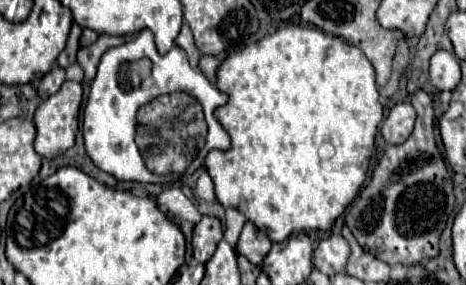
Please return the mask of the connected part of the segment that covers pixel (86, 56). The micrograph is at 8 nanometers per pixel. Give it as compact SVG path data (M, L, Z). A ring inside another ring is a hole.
M99 35L99 39L89 45L89 47L83 47L79 49L79 55L77 55L77 61L79 65L83 67L85 71L85 79L91 81L95 77L95 71L97 71L97 63L101 59L101 55L109 49L109 47L115 47L115 45L123 45L123 43L129 43L135 35L121 35L121 37L111 37L111 35Z

